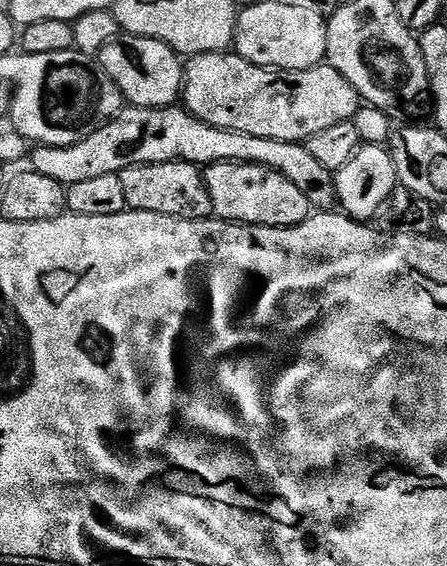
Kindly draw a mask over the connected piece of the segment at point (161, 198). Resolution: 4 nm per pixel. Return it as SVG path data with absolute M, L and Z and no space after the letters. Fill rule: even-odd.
M165 162L124 168L120 174L127 207L140 212L156 212L160 216L176 216L184 220L204 220L214 213L212 196L208 196L205 173L191 162Z

